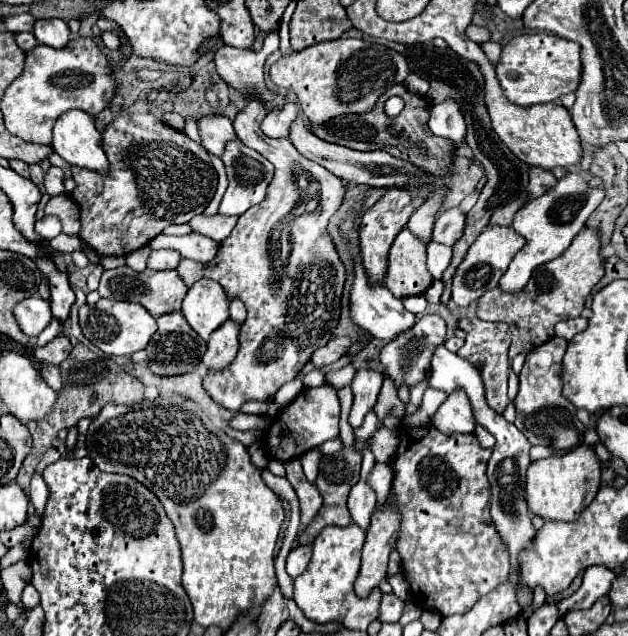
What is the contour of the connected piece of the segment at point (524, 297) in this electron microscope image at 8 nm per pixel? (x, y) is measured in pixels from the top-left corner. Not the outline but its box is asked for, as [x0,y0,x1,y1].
[476,228,604,358]

